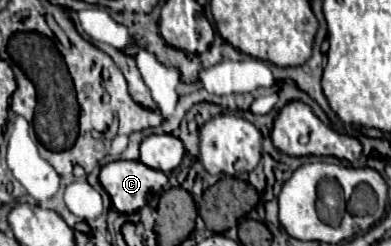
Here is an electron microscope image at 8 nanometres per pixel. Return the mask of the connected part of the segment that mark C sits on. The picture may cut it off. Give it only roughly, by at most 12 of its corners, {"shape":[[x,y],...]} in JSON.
{"shape":[[113,161],[99,181],[119,213],[133,213],[167,185],[141,161]]}

